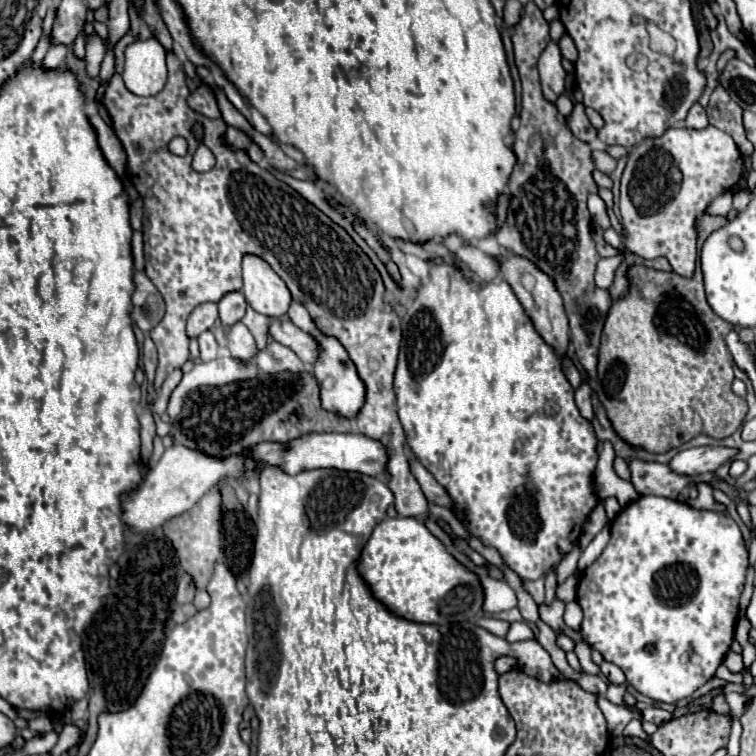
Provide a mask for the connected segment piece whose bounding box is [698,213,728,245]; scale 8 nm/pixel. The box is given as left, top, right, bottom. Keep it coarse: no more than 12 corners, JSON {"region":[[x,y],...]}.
{"region":[[702,215],[698,221],[698,245],[712,231],[728,223],[726,217]]}

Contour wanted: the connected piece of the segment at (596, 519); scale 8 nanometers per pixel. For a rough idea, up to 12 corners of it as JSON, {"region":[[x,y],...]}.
{"region":[[598,505],[584,525],[580,537],[580,549],[588,543],[606,525],[604,507]]}

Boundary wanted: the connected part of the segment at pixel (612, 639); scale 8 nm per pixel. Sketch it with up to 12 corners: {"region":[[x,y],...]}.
{"region":[[628,503],[580,575],[582,639],[660,703],[724,661],[734,519]]}

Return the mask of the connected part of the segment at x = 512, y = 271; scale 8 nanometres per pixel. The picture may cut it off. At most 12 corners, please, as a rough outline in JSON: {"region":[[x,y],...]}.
{"region":[[500,257],[534,329],[564,359],[568,319],[552,279],[524,257]]}

